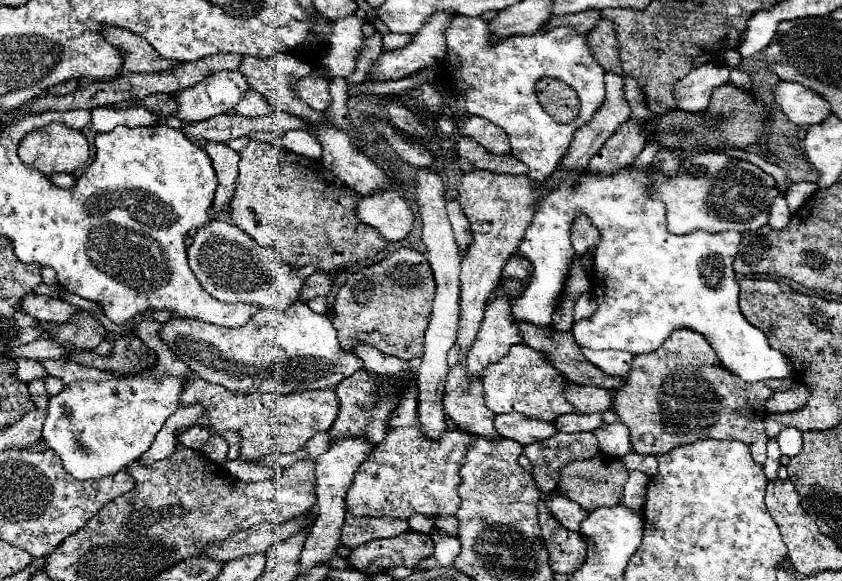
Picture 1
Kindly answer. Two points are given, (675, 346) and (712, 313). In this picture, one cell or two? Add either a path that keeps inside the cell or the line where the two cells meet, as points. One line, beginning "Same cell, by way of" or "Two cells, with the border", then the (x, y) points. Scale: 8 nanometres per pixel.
Two cells, with the border (637, 356), (656, 352), (672, 336), (672, 333), (675, 333), (677, 330), (692, 330), (708, 341), (712, 346), (713, 352), (717, 355), (718, 362)

